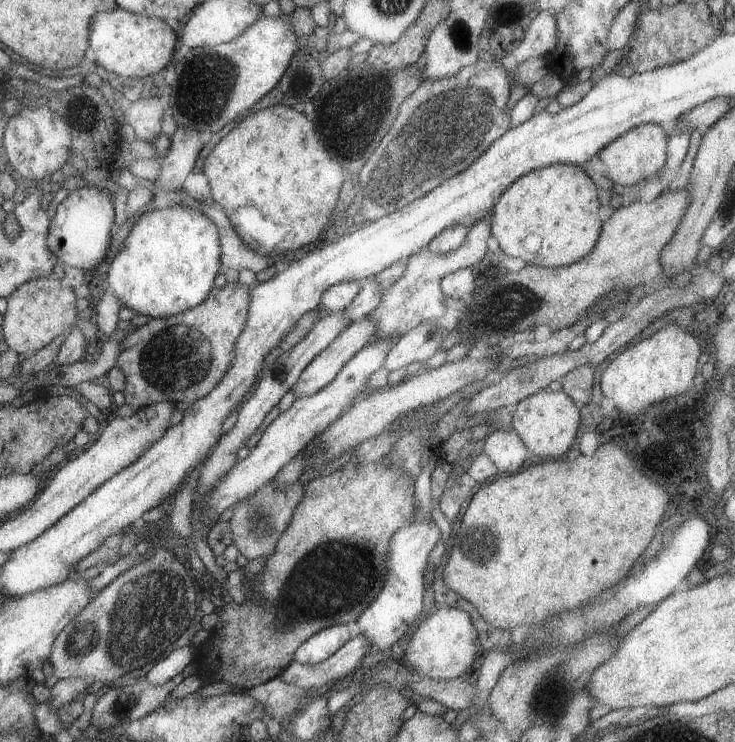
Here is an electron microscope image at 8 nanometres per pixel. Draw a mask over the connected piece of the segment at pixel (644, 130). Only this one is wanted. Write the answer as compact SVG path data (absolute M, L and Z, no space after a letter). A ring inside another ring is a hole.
M645 123L631 128L613 139L599 151L599 158L605 164L606 174L611 182L621 186L641 184L645 178L659 175L664 169L667 148L666 128L657 123Z

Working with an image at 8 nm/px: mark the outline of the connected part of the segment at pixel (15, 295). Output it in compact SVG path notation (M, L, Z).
M41 277L24 282L6 298L6 311L2 319L3 340L9 349L34 353L45 348L67 328L74 326L77 320L77 309L71 288L63 286L57 278Z

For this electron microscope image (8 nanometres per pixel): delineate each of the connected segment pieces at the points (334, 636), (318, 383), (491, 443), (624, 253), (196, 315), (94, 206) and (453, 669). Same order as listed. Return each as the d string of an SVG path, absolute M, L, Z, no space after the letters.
M333 625L321 629L297 647L292 656L293 661L307 666L323 662L350 638L346 625Z
M366 317L341 330L339 336L318 352L299 374L297 382L290 388L295 399L315 394L331 382L345 362L371 340L373 332L375 324Z
M513 428L493 430L484 437L482 452L495 464L502 474L517 473L521 464L529 456L528 450L519 440Z
M689 182L677 190L668 189L658 194L648 203L635 201L611 210L609 217L602 222L593 250L569 266L543 268L525 265L517 272L500 267L479 278L470 299L465 301L467 312L457 321L460 342L471 340L473 344L466 356L486 356L491 350L506 346L513 334L531 326L545 324L552 332L567 328L585 316L587 306L608 296L611 290L630 289L637 284L646 284L652 290L671 284L661 272L659 254L675 234L677 224L689 206L687 188Z
M239 282L226 283L222 288L212 288L206 300L197 306L164 319L150 318L147 324L125 334L125 338L119 342L121 352L115 358L114 366L125 376L125 388L122 390L125 404L136 413L141 407L159 401L182 402L188 407L192 402L209 394L233 362L233 346L245 326L248 308L249 287Z
M87 184L60 195L57 203L54 216L48 224L47 248L59 262L67 266L82 271L97 266L105 258L107 244L111 246L111 238L113 238L111 230L115 224L114 210L108 191Z
M441 606L422 620L419 626L413 627L401 662L419 676L430 679L454 679L465 672L474 672L480 661L481 647L469 614L459 608Z

